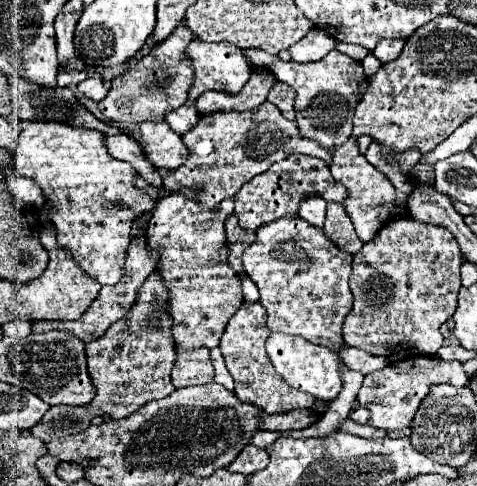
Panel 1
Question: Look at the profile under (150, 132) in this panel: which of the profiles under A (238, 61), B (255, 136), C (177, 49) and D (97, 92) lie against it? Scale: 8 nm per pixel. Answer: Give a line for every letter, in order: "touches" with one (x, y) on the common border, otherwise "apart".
A: apart
B: touches (187, 155)
C: touches (151, 120)
D: apart

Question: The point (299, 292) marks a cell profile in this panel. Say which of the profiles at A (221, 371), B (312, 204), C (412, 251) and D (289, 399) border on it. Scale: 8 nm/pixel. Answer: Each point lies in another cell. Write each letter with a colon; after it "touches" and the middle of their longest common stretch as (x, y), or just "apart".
A: apart
B: touches (308, 221)
C: touches (352, 300)
D: touches (266, 315)

